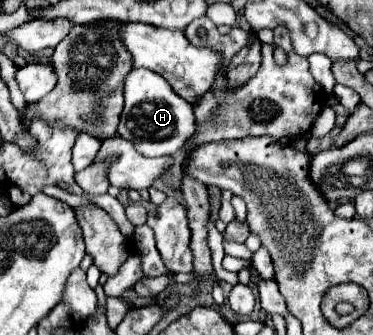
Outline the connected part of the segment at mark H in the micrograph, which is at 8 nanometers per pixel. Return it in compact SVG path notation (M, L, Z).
M133 69L125 79L125 109L121 113L119 137L131 141L141 155L161 157L171 155L185 145L195 129L191 105L171 91L171 85L155 71Z

